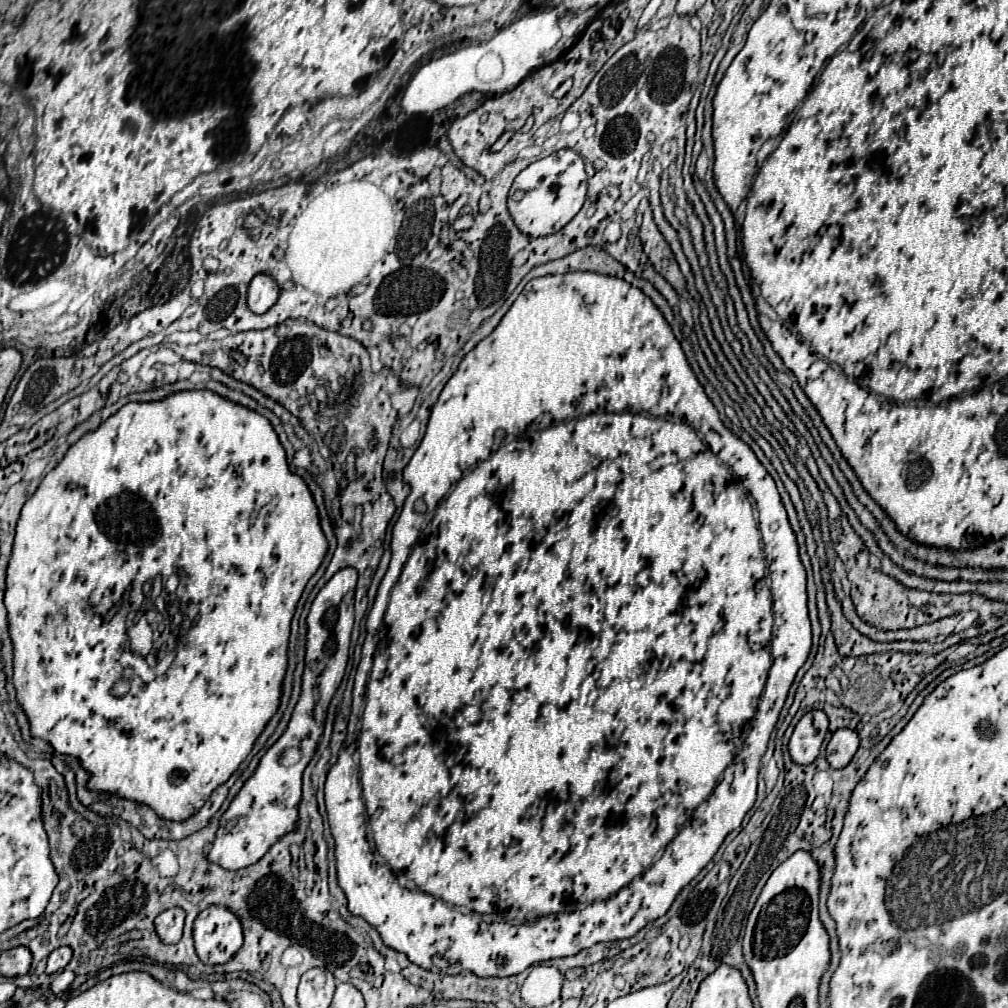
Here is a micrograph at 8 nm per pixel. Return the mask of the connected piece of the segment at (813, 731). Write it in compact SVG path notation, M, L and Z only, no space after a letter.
M814 709L806 713L798 721L788 745L792 761L798 765L810 765L820 753L826 731L828 731L828 717L824 711Z

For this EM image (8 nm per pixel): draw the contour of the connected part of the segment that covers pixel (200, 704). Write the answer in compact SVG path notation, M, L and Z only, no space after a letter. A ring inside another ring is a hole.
M208 389L174 393L162 401L152 401L152 403L124 405L94 433L84 435L76 445L68 449L60 465L44 477L38 491L26 501L16 527L14 553L8 565L4 605L8 609L10 635L14 641L14 687L18 693L18 703L22 705L24 713L30 719L32 737L40 737L48 741L58 753L76 755L84 765L84 769L92 775L88 785L90 789L122 791L126 799L142 799L142 803L154 807L154 811L158 811L162 819L186 819L186 815L190 815L194 807L202 807L202 803L210 797L210 793L218 785L228 781L228 777L252 751L254 741L258 739L270 717L276 713L282 695L282 679L288 663L286 649L290 637L290 621L308 579L320 567L326 551L328 551L328 541L320 529L320 519L312 493L308 491L306 483L298 475L288 471L286 453L268 419L242 405L230 403L228 399ZM158 573L164 579L164 583L170 575L180 577L180 587L176 593L176 597L180 599L178 611L170 609L170 599L164 593L164 589L154 591L154 577ZM130 593L154 593L152 617L164 617L164 641L176 643L174 663L168 667L164 675L156 677L156 681L150 685L144 685L140 679L132 677L130 671L118 663L120 653L128 649L126 615L132 611L138 613L144 607L144 599L146 599L146 597L130 597ZM184 607L186 607L186 615L192 621L192 627L186 635L186 641L178 641L178 629L180 629ZM122 677L132 677L134 683L126 697L116 699L110 695L110 687L114 685L114 681Z

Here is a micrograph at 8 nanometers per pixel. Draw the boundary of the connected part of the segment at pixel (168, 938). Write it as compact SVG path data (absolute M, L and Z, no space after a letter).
M172 907L164 913L160 913L154 919L158 937L164 943L178 943L182 939L182 931L184 931L184 919L186 919L186 911L182 907Z

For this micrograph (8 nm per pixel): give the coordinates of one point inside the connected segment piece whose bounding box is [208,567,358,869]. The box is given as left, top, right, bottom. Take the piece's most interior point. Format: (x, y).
(266, 807)

